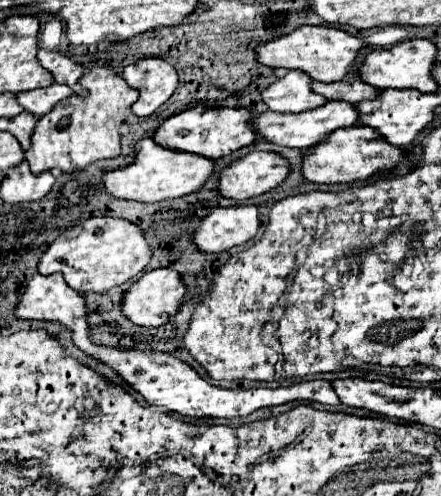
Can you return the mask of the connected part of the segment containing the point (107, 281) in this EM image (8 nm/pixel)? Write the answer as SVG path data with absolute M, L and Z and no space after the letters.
M89 218L79 228L75 228L75 232L67 232L59 236L47 248L37 268L39 274L61 272L65 276L65 282L79 292L107 292L111 290L111 286L121 286L127 280L133 280L137 274L141 274L143 268L151 262L151 258L153 258L153 248L147 244L145 232L137 224L127 222L123 218Z

